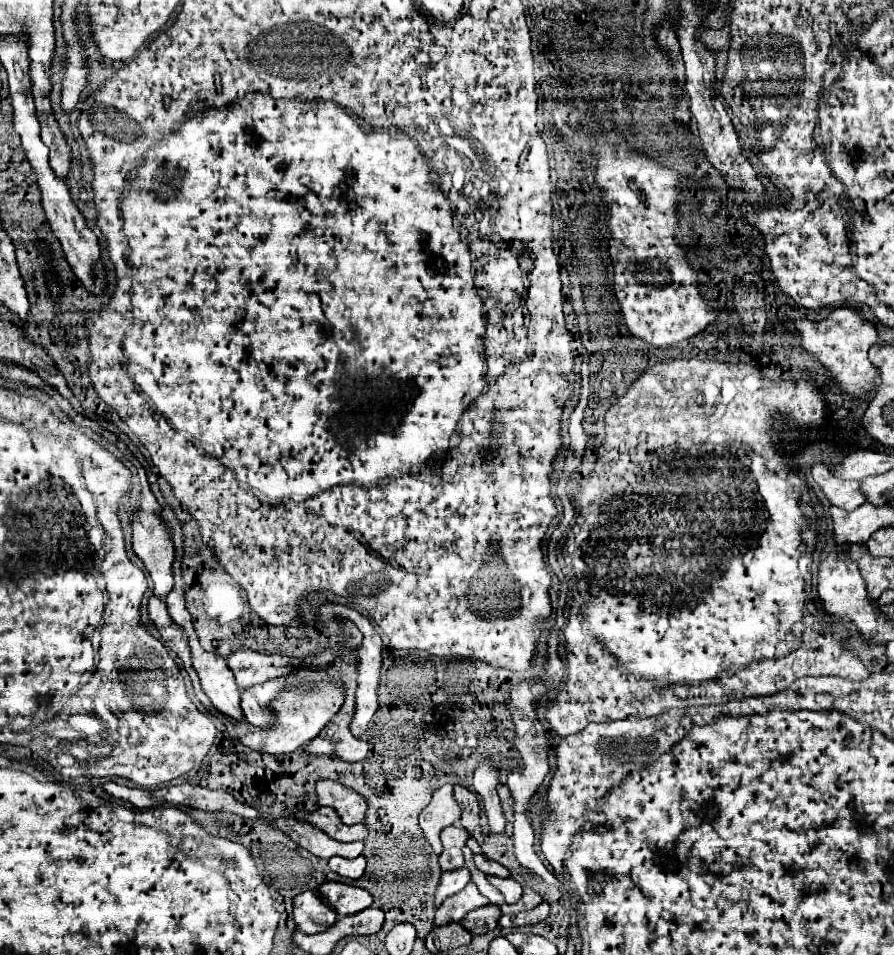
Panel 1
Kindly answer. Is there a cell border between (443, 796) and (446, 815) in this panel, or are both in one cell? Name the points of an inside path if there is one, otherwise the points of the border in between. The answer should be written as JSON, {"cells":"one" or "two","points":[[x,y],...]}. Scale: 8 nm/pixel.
{"cells":"one","points":[[449,806]]}

